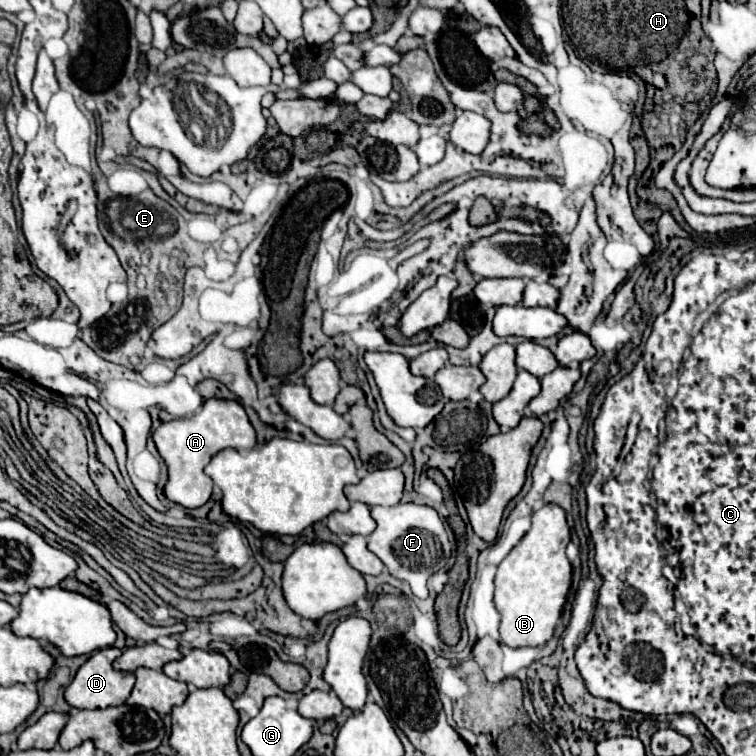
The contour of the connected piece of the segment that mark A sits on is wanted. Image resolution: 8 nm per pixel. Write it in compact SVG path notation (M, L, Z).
M224 398L206 400L200 412L192 418L184 418L184 420L176 418L162 424L160 428L154 430L152 438L160 456L168 466L168 484L164 488L164 494L168 500L184 508L200 508L210 500L214 482L204 474L204 466L210 462L210 458L216 452L224 448L250 450L256 444L256 432L242 404Z

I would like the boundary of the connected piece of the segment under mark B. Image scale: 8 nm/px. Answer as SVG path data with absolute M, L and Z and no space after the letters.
M544 504L540 510L532 512L532 528L502 560L496 572L493 602L502 616L502 644L512 648L540 646L552 638L572 584L572 564L566 556L568 542L570 528L558 504Z

